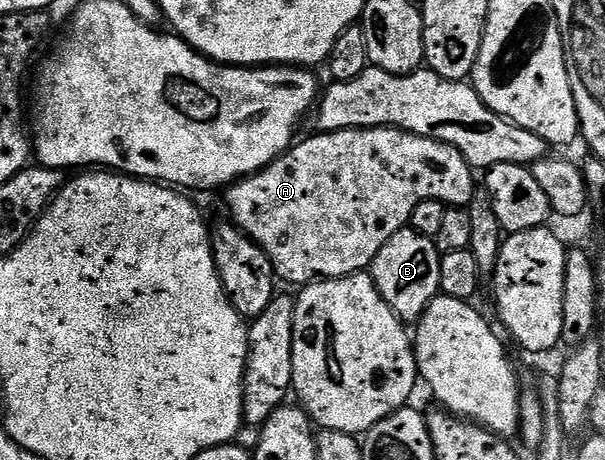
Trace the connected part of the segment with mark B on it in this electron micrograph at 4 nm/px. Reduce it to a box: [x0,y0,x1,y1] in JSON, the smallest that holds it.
[371,227,441,322]

